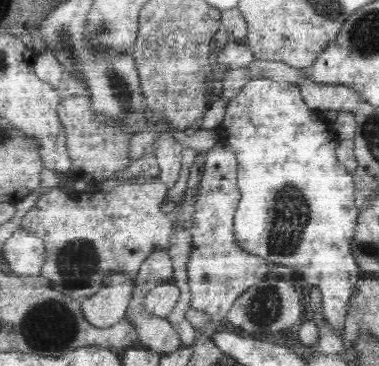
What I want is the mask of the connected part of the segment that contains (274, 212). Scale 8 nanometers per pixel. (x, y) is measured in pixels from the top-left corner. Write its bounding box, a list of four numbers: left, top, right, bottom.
[223,77,360,330]

